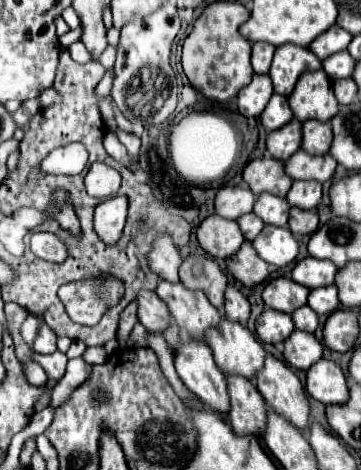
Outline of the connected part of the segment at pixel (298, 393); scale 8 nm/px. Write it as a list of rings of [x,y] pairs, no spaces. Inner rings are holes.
[[[268,355],[264,369],[258,373],[256,387],[268,407],[280,417],[290,421],[300,431],[310,427],[310,405],[304,387],[284,361]]]

